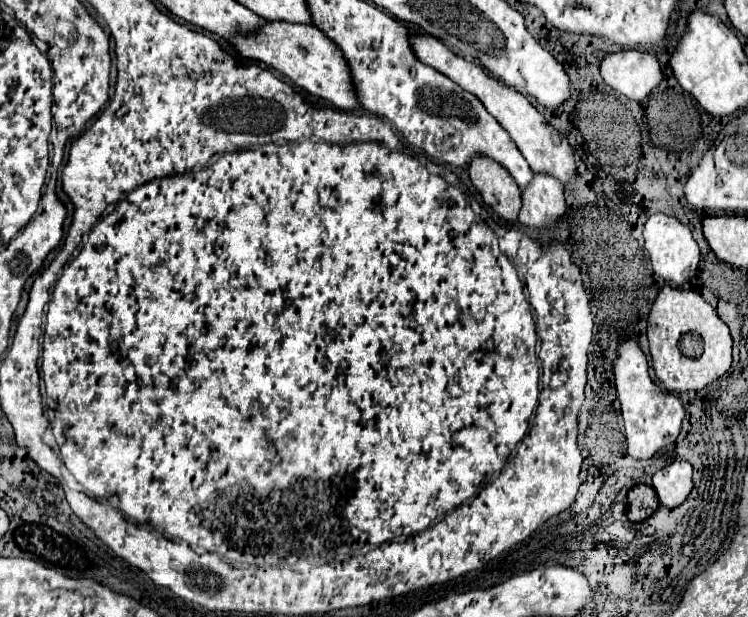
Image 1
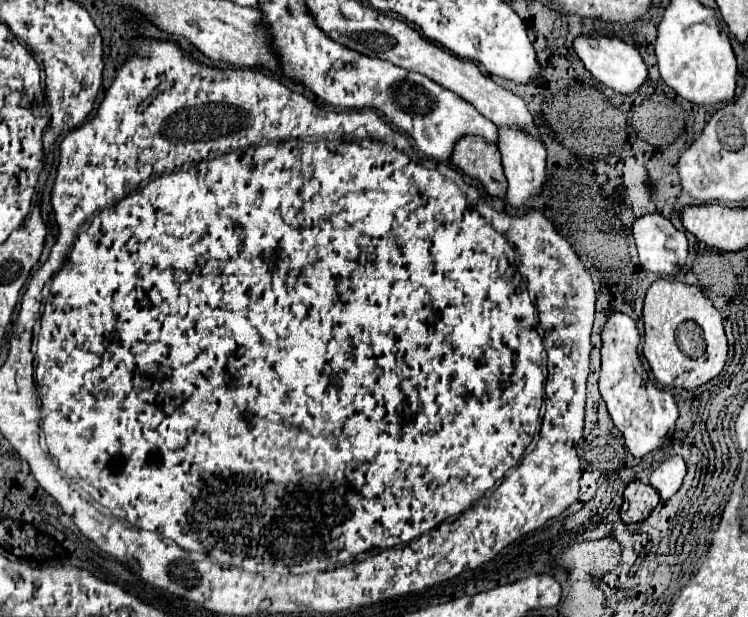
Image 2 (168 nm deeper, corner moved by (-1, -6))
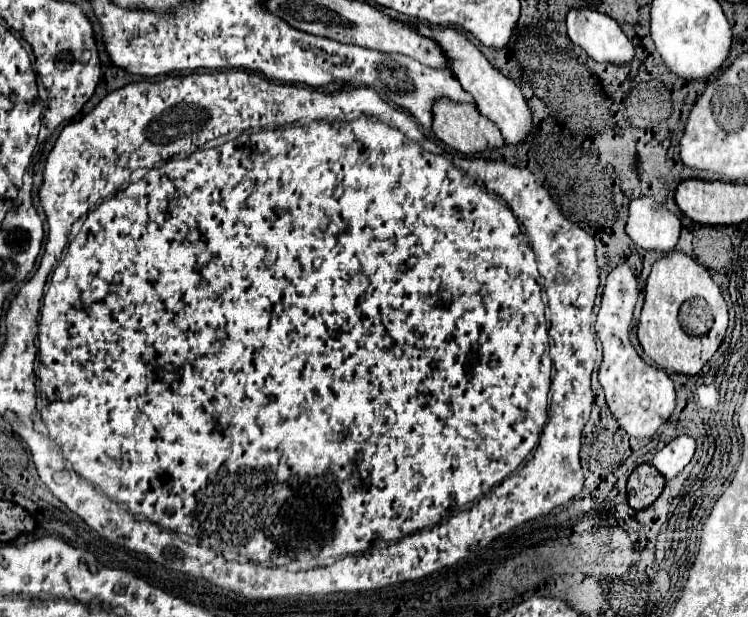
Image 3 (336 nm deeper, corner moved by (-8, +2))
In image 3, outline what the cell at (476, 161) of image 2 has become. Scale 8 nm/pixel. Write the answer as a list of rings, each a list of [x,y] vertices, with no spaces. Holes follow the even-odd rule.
[[[448,97],[436,99],[432,105],[432,131],[440,141],[444,141],[456,151],[462,151],[464,155],[472,155],[482,149],[498,149],[504,145],[504,137],[500,129],[488,117],[484,117],[476,105],[458,103]]]

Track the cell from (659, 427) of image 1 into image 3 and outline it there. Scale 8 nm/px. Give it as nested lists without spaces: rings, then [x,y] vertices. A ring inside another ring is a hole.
[[[626,263],[616,265],[606,277],[602,289],[602,303],[594,323],[594,331],[602,341],[602,349],[604,349],[598,381],[604,389],[614,419],[624,427],[624,431],[638,439],[652,439],[658,427],[664,425],[666,419],[672,415],[676,405],[676,393],[670,377],[664,371],[646,365],[630,343],[630,321],[637,299],[637,278],[634,277],[632,269]]]

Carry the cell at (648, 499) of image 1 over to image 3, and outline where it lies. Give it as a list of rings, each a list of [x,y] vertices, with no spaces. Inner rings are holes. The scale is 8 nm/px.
[[[640,465],[632,471],[628,479],[628,503],[634,509],[650,507],[664,489],[664,475],[660,475],[652,465]]]

